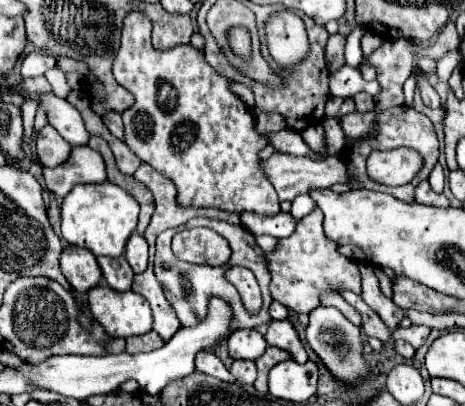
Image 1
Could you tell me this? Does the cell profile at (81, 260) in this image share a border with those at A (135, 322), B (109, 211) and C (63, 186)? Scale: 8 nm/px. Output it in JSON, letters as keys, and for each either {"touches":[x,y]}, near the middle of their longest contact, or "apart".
{"A":{"touches":[92,288]},"B":{"touches":[83,248]},"C":"apart"}

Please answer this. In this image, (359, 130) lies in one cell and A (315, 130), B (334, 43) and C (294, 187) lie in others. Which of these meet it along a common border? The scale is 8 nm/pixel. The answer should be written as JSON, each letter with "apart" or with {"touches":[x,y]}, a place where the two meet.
{"A":"apart","B":"apart","C":{"touches":[345,168]}}

